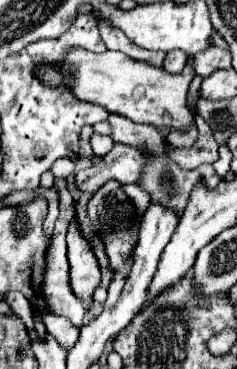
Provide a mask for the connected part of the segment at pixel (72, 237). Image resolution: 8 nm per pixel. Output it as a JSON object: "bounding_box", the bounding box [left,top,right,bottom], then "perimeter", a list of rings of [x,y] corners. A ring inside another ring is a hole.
{"bounding_box":[67,217,101,311],"perimeter":[[[77,217],[67,229],[67,257],[69,257],[69,287],[77,299],[83,301],[85,311],[93,303],[93,291],[101,283],[101,267],[91,249],[91,243],[81,235]]]}

